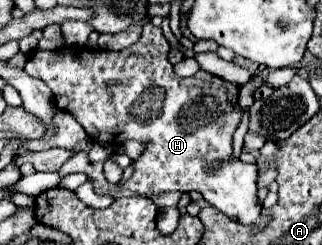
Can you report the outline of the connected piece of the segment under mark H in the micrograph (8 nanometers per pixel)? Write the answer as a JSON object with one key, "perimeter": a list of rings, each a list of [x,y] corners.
{"perimeter":[[[146,24],[140,40],[130,48],[114,52],[80,46],[80,53],[75,56],[72,56],[72,48],[70,51],[35,51],[32,57],[26,60],[24,70],[30,76],[46,82],[46,86],[54,94],[56,108],[70,112],[94,142],[114,144],[124,140],[138,140],[144,144],[144,152],[132,162],[134,174],[130,180],[120,184],[122,188],[134,190],[140,196],[152,196],[172,190],[196,190],[204,196],[206,202],[210,202],[226,216],[236,216],[246,226],[252,224],[264,228],[268,224],[268,218],[260,214],[262,208],[258,206],[256,198],[258,168],[256,164],[240,162],[232,154],[232,134],[242,118],[238,108],[238,86],[202,70],[190,78],[178,78],[172,70],[172,64],[168,62],[168,50],[170,44],[164,38],[162,30],[152,24]]]}

